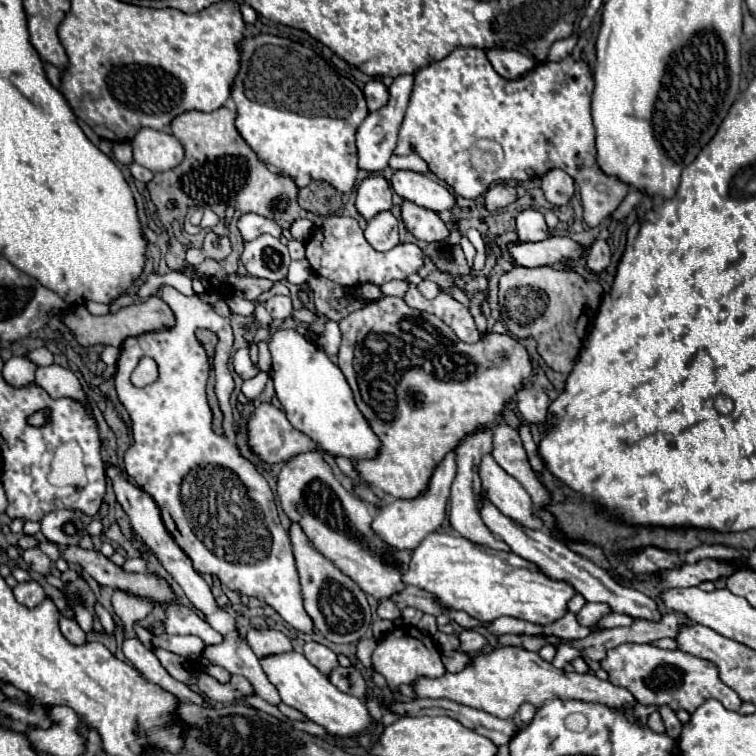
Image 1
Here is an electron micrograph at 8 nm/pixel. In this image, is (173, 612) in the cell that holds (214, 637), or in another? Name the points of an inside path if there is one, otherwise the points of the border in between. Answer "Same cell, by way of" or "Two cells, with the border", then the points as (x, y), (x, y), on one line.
Same cell, by way of (201, 631), (182, 626)

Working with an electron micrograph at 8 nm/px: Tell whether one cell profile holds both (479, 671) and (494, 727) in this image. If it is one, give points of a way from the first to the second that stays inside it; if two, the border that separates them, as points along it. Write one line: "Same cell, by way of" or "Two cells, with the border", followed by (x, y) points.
Two cells, with the border (418, 697), (453, 700), (458, 702), (458, 704), (464, 704), (464, 706), (484, 710), (484, 712), (488, 712), (488, 714), (498, 718), (515, 719)

